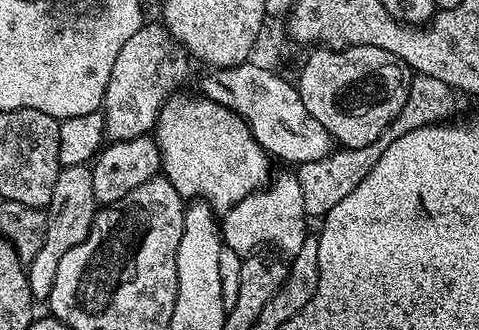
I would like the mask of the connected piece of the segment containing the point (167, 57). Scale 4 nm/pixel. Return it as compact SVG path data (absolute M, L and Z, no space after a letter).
M145 22L134 38L122 46L122 54L118 54L114 70L110 70L110 86L106 86L102 109L105 137L115 142L149 135L156 127L162 106L187 78L188 63L188 53L177 44L163 23Z

